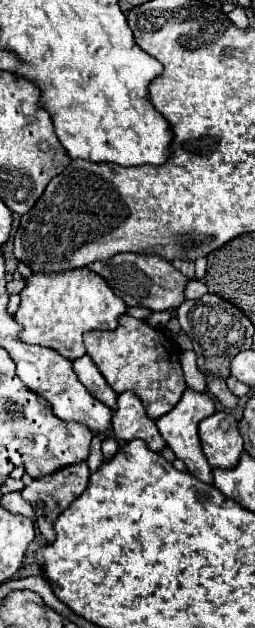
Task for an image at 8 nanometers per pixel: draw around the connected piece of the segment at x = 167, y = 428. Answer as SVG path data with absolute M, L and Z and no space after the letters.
M185 389L181 401L163 417L157 419L157 427L159 427L159 433L161 437L167 441L167 445L173 449L175 457L181 459L185 465L187 465L187 471L191 475L195 475L197 479L203 479L207 483L213 483L213 475L211 475L211 467L201 451L201 443L199 439L195 439L195 427L201 419L213 415L215 411L215 399L211 399L207 393L203 391L195 391L195 389Z

